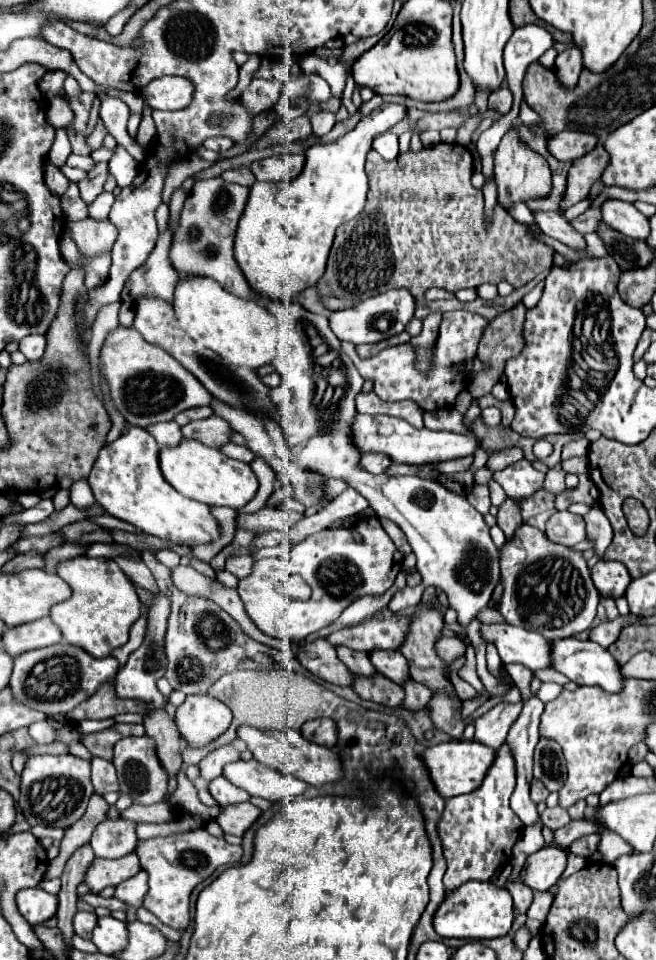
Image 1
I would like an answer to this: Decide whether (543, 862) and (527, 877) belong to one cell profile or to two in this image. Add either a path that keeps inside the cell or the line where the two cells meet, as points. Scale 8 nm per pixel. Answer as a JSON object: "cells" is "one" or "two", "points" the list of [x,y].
{"cells":"one","points":[[538,874]]}

